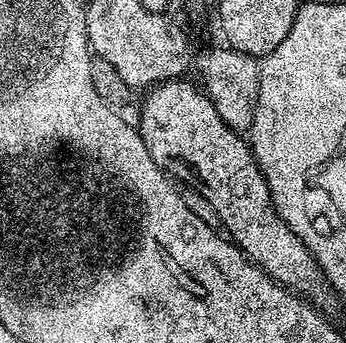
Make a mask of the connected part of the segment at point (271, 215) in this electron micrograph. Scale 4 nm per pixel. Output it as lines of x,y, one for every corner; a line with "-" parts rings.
187,80
166,81
154,85
145,94
150,93
141,106
139,129
141,138
147,144
147,152
151,152
151,160
155,160
155,164
159,164
159,168
170,178
178,183
186,182
186,187
201,193
203,200
207,200
207,204
215,208
221,226
229,229
228,237
237,243
245,256
253,261
253,265
261,267
280,286
292,288
298,295
310,296
320,286
326,285
326,278
321,273
312,249
306,247
303,240
280,218
272,204
267,180
253,159
250,143
223,122
206,93
196,86
197,91
191,83
185,81

